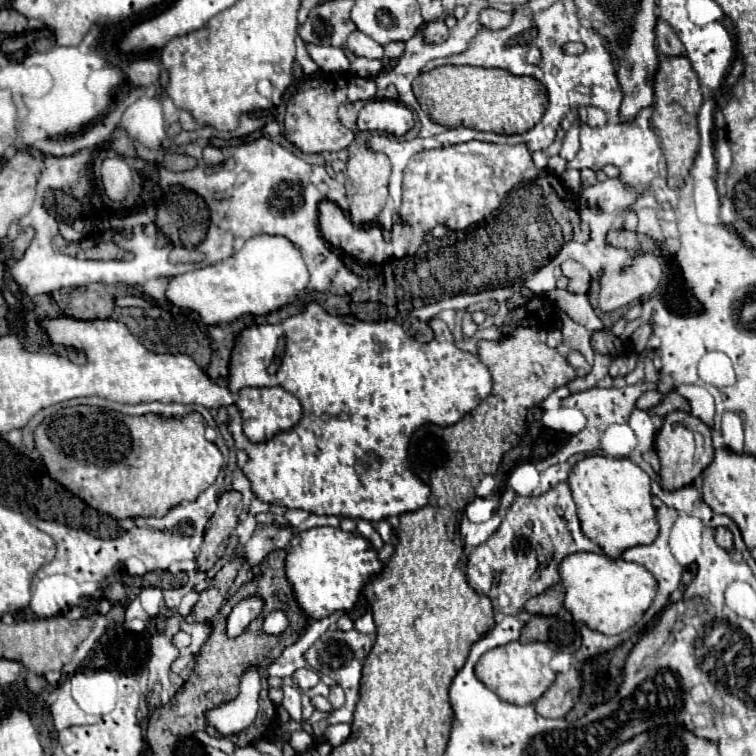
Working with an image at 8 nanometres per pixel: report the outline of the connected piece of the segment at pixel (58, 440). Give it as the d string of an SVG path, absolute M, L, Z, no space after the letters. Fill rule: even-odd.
M96 406L62 408L46 416L34 432L36 450L52 480L66 486L88 506L116 520L138 516L164 516L182 500L196 500L210 484L214 484L224 460L216 444L204 438L204 418L198 412L182 420L164 420L162 416L128 416Z

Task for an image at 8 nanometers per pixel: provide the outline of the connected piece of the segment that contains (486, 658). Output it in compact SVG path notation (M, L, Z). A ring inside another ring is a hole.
M508 642L504 646L492 648L490 652L486 652L478 664L474 666L474 674L478 676L478 680L482 684L486 684L486 688L490 688L494 694L498 694L500 700L506 700L510 704L518 704L518 706L526 706L536 702L554 682L556 672L550 668L550 660L552 660L554 652L542 644L542 642Z

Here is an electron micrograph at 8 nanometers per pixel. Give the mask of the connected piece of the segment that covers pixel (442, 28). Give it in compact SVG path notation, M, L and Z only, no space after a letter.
M434 20L434 22L430 22L430 24L424 26L422 36L424 36L424 40L426 40L428 44L438 44L438 42L446 40L448 28L446 28L446 24L444 24L442 20Z

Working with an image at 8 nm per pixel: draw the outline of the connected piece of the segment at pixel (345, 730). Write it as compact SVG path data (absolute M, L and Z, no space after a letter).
M332 724L332 726L326 728L324 736L332 746L340 746L350 736L350 724Z

